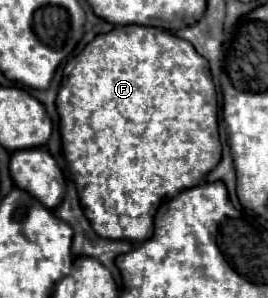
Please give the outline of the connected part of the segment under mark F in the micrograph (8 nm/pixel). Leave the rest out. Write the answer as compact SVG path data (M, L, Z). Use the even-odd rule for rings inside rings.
M125 25L125 27L115 27L109 33L97 35L91 43L80 54L73 57L67 63L67 70L71 73L67 75L65 85L57 93L57 113L61 117L61 137L63 137L63 153L69 163L79 203L85 213L85 217L91 221L91 227L99 237L105 239L127 239L127 241L147 241L153 233L153 215L159 209L159 205L165 199L175 197L183 189L191 189L199 185L205 175L215 169L215 165L221 159L221 141L219 141L219 129L217 122L217 91L211 81L207 61L201 57L195 47L181 39L175 37L173 33L157 27L143 27L143 25Z

